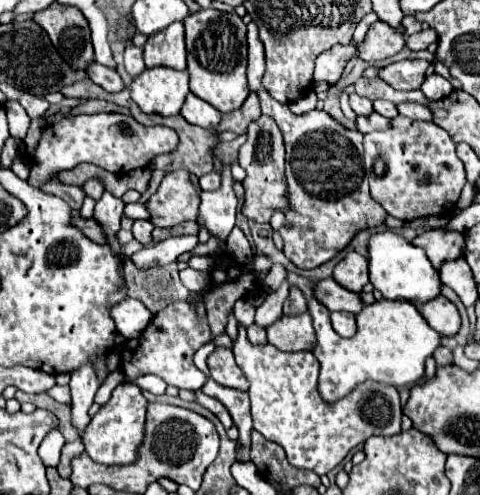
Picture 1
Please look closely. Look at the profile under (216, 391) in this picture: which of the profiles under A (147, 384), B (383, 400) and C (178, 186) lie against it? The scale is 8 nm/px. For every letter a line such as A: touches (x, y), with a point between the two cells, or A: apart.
A: apart
B: touches (249, 408)
C: apart

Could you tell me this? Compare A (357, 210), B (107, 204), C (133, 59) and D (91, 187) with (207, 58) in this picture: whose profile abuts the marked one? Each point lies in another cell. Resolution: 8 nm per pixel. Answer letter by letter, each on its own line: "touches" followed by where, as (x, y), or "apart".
A: touches (246, 59)
B: apart
C: apart
D: apart

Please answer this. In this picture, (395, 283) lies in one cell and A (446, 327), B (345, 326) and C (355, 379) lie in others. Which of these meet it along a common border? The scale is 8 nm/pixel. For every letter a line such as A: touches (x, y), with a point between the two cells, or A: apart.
A: touches (429, 301)
B: apart
C: touches (403, 299)

